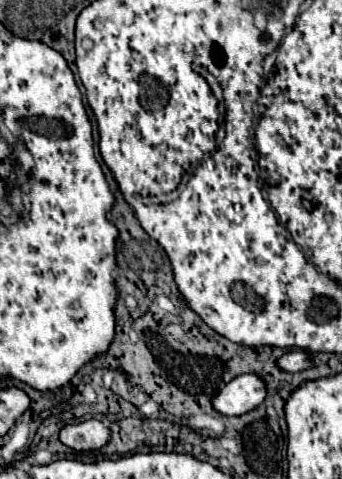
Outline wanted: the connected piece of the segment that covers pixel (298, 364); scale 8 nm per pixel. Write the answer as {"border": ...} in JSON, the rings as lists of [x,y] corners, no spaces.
{"border":[[[289,351],[277,359],[277,367],[283,371],[303,371],[303,369],[311,367],[311,363],[307,361],[307,353]]]}

